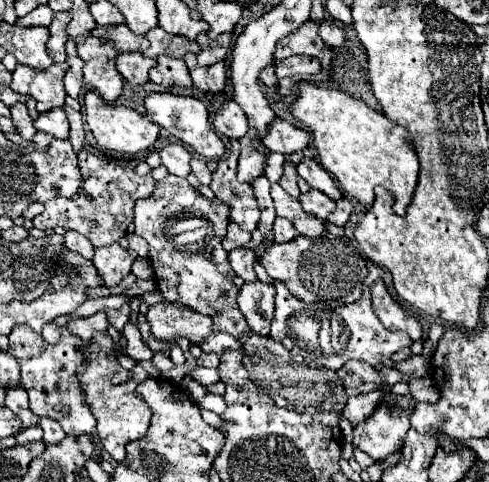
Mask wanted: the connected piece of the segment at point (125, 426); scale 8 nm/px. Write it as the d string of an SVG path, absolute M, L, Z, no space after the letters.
M105 331L93 333L93 339L87 343L87 357L85 357L83 365L77 369L77 377L79 377L81 387L85 389L85 401L89 403L89 409L97 419L97 435L99 435L105 451L115 461L123 461L125 445L147 433L149 421L151 421L151 409L143 401L143 397L135 391L139 385L139 379L135 375L119 385L115 385L111 381L117 367L121 367L121 365L119 365L117 353L115 353L115 343L109 337L109 333L105 333Z

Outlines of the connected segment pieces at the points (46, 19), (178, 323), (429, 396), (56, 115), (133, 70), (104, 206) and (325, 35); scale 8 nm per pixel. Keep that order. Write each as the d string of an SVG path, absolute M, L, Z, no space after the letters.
M41 5L41 7L35 7L35 11L27 13L23 19L17 19L19 25L43 25L47 27L51 23L51 17L53 17L53 11L49 9L49 5Z
M165 299L161 303L149 305L145 319L155 339L173 341L175 337L185 337L191 343L199 345L205 337L213 333L211 317L197 313L179 301Z
M431 375L421 377L421 379L411 379L409 381L409 389L415 401L433 401L439 400L439 389L435 387L435 381Z
M57 107L47 113L41 113L39 119L35 119L35 129L47 131L57 139L65 139L69 135L69 123L67 123L65 111L61 107Z
M139 51L119 53L117 55L117 69L121 77L131 85L143 85L149 81L149 69L155 65L155 59L143 57Z
M81 149L77 153L79 169L81 169L81 189L71 197L55 197L45 203L45 211L33 219L37 229L51 229L55 225L63 229L73 229L85 235L93 247L105 247L127 233L129 211L133 211L135 199L145 199L155 189L155 179L151 175L137 175L133 167L121 167L113 159L97 157L95 153L87 153Z
M325 19L321 25L319 25L319 35L321 35L321 39L325 41L325 45L329 45L329 47L345 47L345 41L347 39L343 39L343 27L339 27L339 25L335 25L331 19Z

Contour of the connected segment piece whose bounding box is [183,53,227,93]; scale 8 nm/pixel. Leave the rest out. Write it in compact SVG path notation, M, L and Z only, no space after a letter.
M187 53L183 59L185 59L187 67L189 67L193 85L199 91L207 91L207 93L223 91L225 79L227 79L225 77L225 63L223 61L219 61L215 65L209 65L209 67L203 67L203 65L197 63L197 55L193 55L193 53Z

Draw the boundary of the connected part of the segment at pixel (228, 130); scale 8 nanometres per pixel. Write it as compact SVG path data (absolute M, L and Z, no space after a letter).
M231 99L213 115L213 127L225 137L241 139L247 133L247 117L243 109Z

